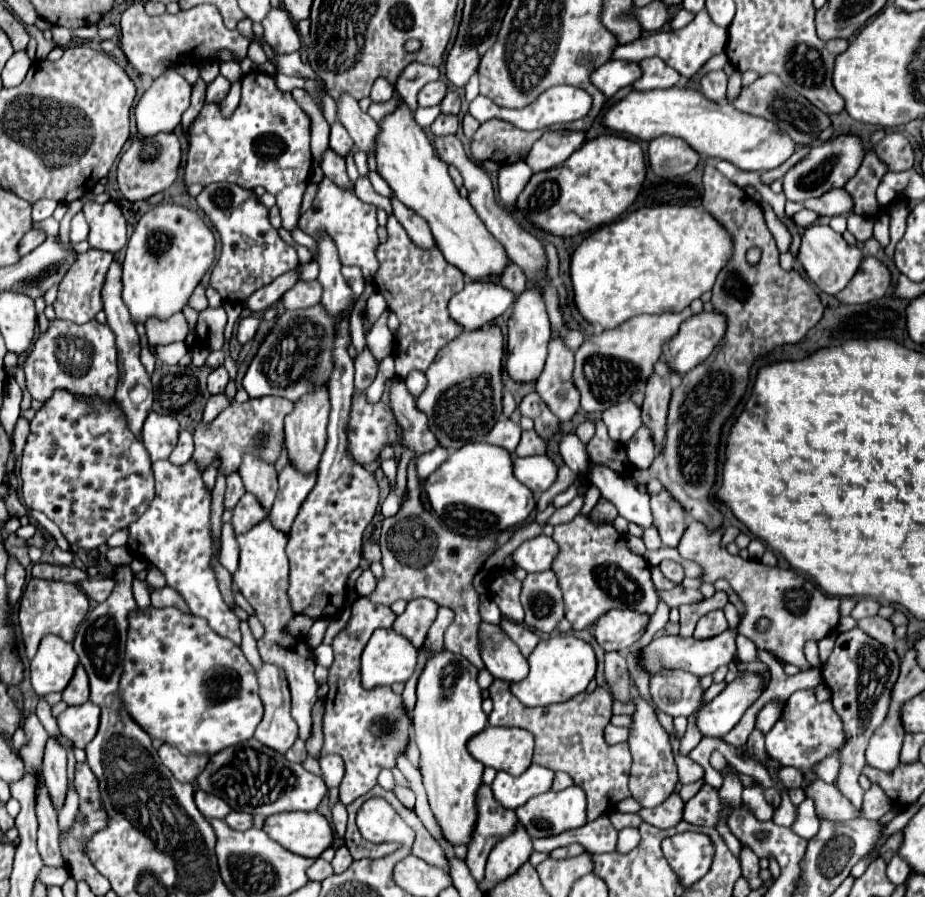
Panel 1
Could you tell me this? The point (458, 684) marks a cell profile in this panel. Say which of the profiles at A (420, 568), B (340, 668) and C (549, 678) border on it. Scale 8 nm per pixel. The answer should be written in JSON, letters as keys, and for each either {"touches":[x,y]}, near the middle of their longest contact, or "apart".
{"A":{"touches":[464,657]},"B":{"touches":[412,724]},"C":"apart"}

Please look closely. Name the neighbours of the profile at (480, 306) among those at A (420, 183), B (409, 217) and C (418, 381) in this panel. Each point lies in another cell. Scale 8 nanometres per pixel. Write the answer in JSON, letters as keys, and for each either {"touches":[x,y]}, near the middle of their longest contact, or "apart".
{"A":{"touches":[481,280]},"B":"apart","C":"apart"}

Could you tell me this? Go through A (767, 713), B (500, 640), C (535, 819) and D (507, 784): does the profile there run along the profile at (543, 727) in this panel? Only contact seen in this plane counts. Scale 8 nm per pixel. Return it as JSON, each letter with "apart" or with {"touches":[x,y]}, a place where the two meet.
{"A":"apart","B":{"touches":[502,680]},"C":{"touches":[586,798]},"D":{"touches":[543,766]}}

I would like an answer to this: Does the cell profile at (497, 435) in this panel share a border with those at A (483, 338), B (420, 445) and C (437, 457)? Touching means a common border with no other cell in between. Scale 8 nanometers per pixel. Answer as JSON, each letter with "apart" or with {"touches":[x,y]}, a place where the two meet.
{"A":{"touches":[491,429]},"B":"apart","C":"apart"}

